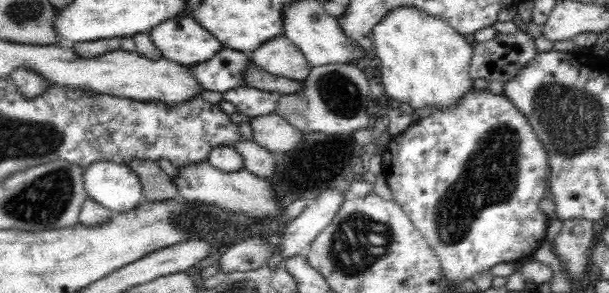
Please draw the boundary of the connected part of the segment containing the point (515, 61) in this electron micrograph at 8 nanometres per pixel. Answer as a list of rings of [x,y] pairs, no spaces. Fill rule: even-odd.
[[[521,29],[509,34],[497,33],[492,39],[477,43],[471,52],[471,60],[469,62],[469,76],[471,79],[493,79],[502,84],[517,75],[519,70],[528,62],[531,62],[538,53],[535,48],[534,38],[527,31],[522,31]]]

